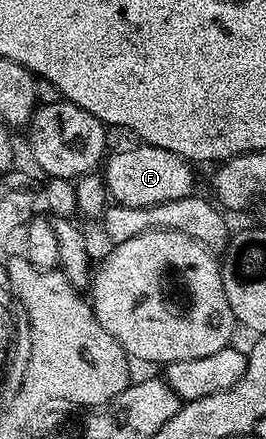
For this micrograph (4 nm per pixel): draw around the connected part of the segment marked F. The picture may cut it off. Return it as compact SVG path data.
M144 142L136 146L138 148L125 148L113 157L110 155L104 161L105 189L114 205L150 208L159 202L175 202L175 198L194 195L194 165L190 161L184 160L179 154L171 154L171 150L156 148Z

